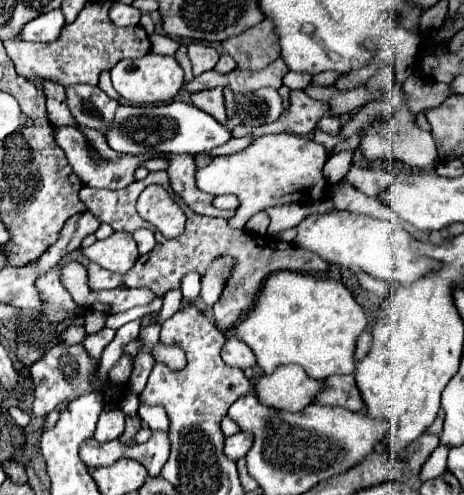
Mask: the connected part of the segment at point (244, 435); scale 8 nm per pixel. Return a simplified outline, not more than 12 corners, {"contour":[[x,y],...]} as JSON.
{"contour":[[250,432],[226,438],[224,454],[232,460],[244,458],[254,442]]}

